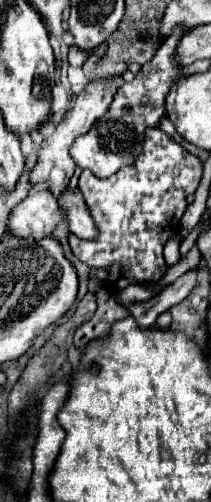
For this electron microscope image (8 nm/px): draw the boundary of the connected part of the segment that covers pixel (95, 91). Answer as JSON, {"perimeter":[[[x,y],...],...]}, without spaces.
{"perimeter":[[[122,76],[92,78],[92,80],[86,84],[84,92],[80,92],[80,94],[76,96],[76,102],[74,102],[74,106],[70,108],[70,112],[68,112],[68,114],[64,116],[64,120],[56,126],[56,132],[54,132],[48,140],[44,140],[42,150],[38,152],[38,164],[36,164],[36,168],[32,170],[32,174],[30,174],[30,182],[34,182],[34,184],[38,184],[38,182],[48,182],[54,196],[62,196],[62,194],[66,192],[66,186],[68,186],[68,182],[70,182],[70,178],[72,178],[72,174],[74,174],[74,170],[76,170],[76,164],[74,164],[74,160],[72,160],[72,156],[70,156],[70,148],[72,148],[74,140],[76,140],[78,136],[82,136],[82,134],[86,134],[86,132],[94,126],[94,122],[108,112],[108,108],[110,108],[110,104],[112,104],[112,98],[114,98],[116,90],[118,90],[122,84],[124,84]]]}

